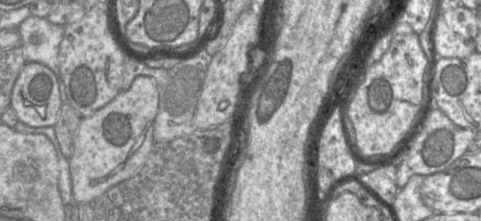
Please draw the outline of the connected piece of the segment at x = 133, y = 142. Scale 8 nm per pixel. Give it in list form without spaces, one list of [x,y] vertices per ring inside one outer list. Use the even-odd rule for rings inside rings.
[[[140,75],[128,90],[120,91],[104,107],[81,119],[69,157],[75,203],[92,204],[111,187],[140,171],[155,144],[153,123],[158,103],[159,86],[150,77]]]

